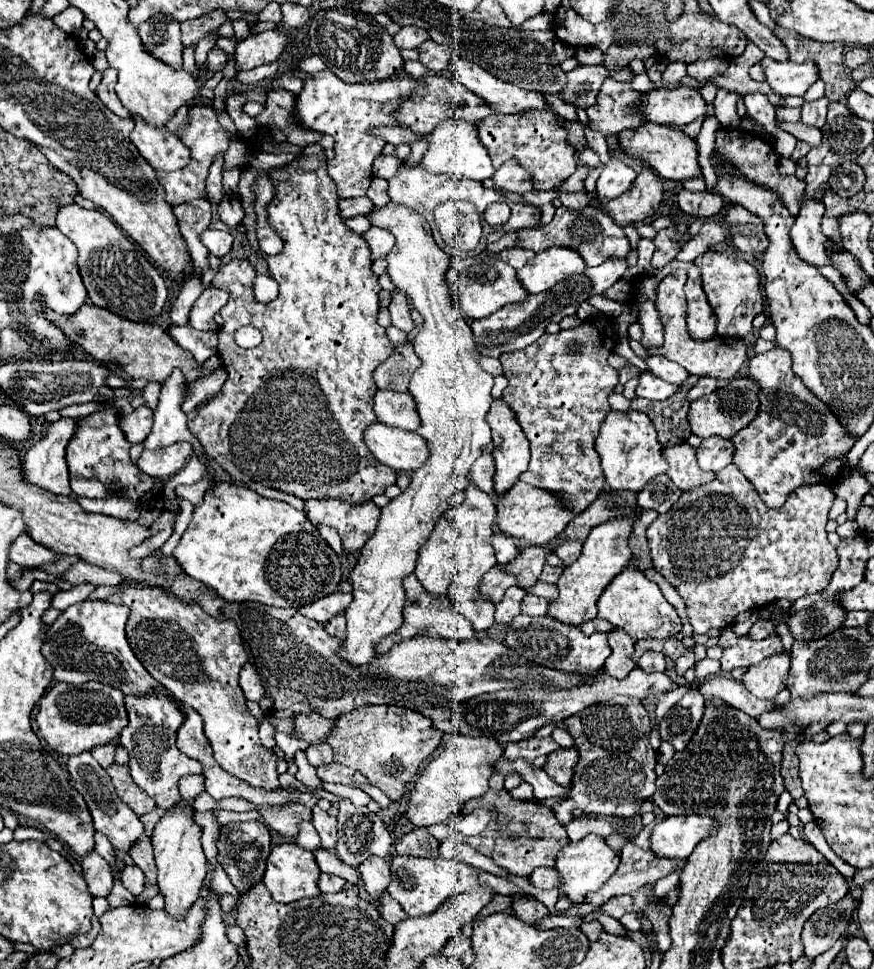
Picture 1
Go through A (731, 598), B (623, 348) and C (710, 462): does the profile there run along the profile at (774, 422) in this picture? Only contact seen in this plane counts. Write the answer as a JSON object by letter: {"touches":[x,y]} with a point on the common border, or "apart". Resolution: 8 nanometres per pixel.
{"A":{"touches":[787,494]},"B":"apart","C":{"touches":[734,448]}}

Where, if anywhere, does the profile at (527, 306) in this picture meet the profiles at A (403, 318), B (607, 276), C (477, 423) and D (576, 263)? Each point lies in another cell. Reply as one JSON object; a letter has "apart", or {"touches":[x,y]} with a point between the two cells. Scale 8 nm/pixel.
{"A":"apart","B":{"touches":[590,282]},"C":{"touches":[473,340]},"D":{"touches":[557,284]}}

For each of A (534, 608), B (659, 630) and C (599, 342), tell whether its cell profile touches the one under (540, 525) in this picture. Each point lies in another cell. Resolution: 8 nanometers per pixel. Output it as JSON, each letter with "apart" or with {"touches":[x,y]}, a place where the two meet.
{"A":"apart","B":"apart","C":{"touches":[548,492]}}

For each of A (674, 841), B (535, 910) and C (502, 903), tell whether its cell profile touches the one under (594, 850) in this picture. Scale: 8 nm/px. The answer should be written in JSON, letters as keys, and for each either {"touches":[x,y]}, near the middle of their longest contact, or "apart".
{"A":"apart","B":"apart","C":"apart"}

